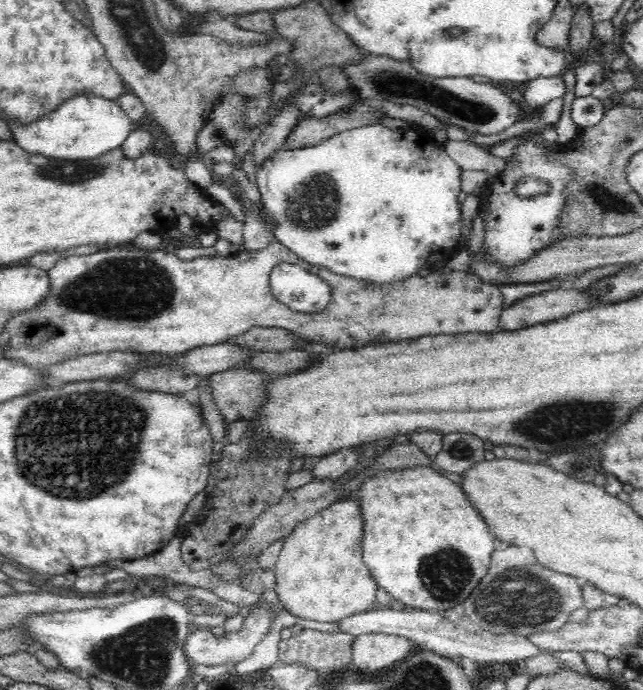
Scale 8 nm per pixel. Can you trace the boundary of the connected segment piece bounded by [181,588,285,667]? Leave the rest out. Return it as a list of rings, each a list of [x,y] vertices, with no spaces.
[[[276,589],[266,590],[262,594],[260,604],[250,606],[250,612],[244,618],[244,624],[237,632],[225,632],[223,636],[216,637],[209,628],[208,630],[198,630],[188,635],[181,653],[182,660],[190,666],[199,664],[206,666],[226,665],[228,667],[229,664],[233,664],[235,666],[254,653],[256,646],[264,640],[264,636],[268,635],[272,624],[283,611],[285,611],[285,608],[278,599]]]

